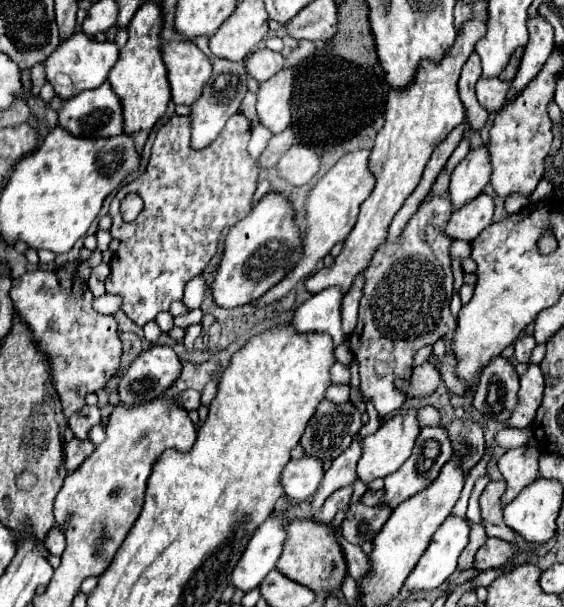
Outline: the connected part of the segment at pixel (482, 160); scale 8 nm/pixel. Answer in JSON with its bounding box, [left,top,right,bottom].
[450,146,490,210]

